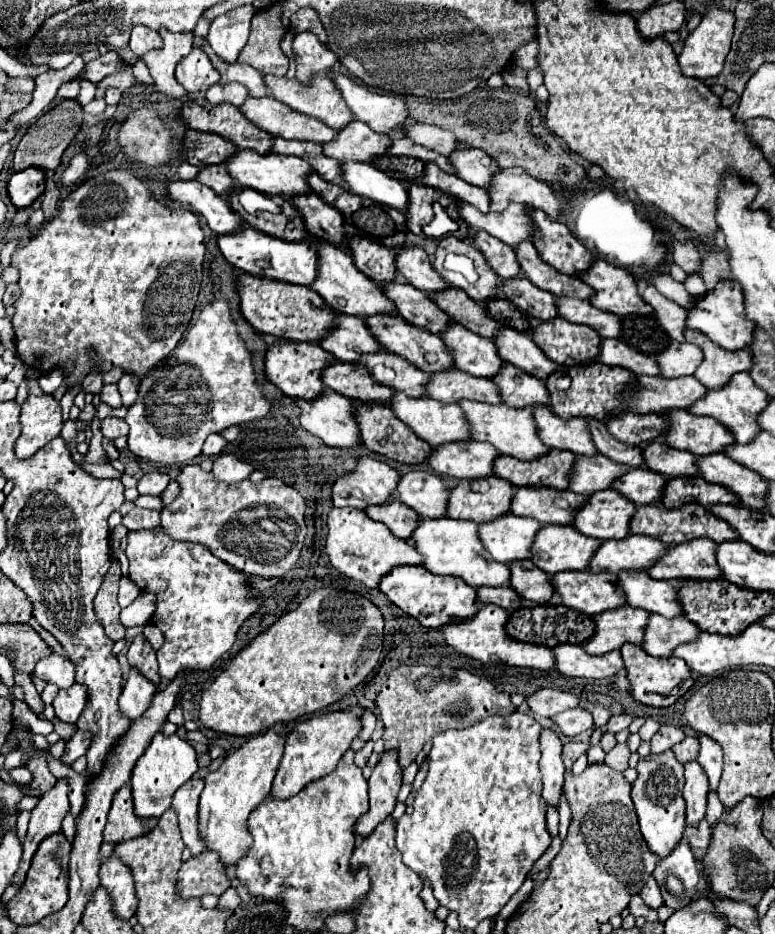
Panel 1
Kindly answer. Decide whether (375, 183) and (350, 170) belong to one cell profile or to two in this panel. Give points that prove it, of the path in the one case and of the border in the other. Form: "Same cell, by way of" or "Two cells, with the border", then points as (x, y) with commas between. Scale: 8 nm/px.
Same cell, by way of (362, 182)

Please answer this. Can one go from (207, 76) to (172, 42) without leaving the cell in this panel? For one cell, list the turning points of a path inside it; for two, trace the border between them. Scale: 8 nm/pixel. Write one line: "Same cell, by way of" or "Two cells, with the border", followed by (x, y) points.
Two cells, with the border (188, 93), (177, 81), (175, 69), (179, 61), (185, 55), (188, 55), (194, 47)

